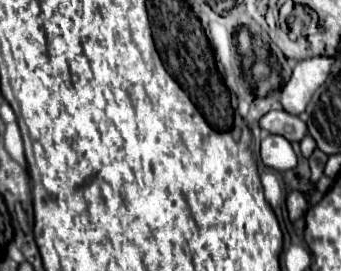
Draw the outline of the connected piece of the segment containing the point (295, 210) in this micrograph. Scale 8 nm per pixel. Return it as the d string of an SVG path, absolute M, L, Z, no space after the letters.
M291 191L287 195L287 209L289 209L289 219L292 222L297 221L305 213L307 201L305 201L305 197L303 197L301 191Z

